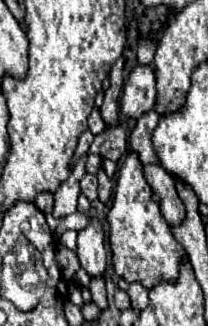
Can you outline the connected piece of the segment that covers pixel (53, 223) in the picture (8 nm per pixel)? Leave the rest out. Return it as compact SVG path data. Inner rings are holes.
M74 212L74 214L64 216L64 218L58 218L58 220L52 220L52 216L46 214L46 222L48 222L48 226L50 226L50 230L52 230L52 234L54 234L56 238L58 238L62 232L66 232L66 230L82 230L82 228L86 228L88 220L90 220L90 218L88 218L84 212Z

